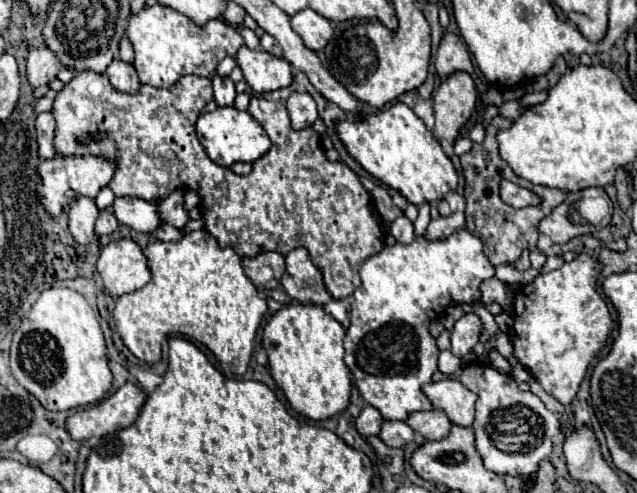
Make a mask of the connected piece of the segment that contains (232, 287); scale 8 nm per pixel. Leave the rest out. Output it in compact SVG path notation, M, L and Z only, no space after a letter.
M191 231L191 233L183 235L179 241L169 241L169 243L151 241L145 247L145 255L149 259L153 279L145 287L137 289L133 293L121 295L117 299L117 305L113 311L117 331L123 339L123 343L129 347L129 351L135 357L139 357L141 361L157 363L163 341L169 335L185 335L189 339L195 339L195 341L207 345L211 349L211 353L219 361L227 363L235 375L237 375L237 371L247 371L251 353L253 353L253 345L255 345L257 327L259 327L263 315L267 313L267 301L265 301L265 297L259 295L257 287L245 275L241 257L231 247L227 247L227 249L217 247L217 241L207 231Z

